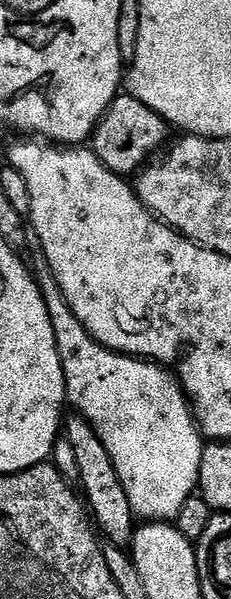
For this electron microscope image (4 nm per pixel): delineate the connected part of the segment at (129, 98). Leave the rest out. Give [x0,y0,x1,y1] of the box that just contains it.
[90,92,170,176]

